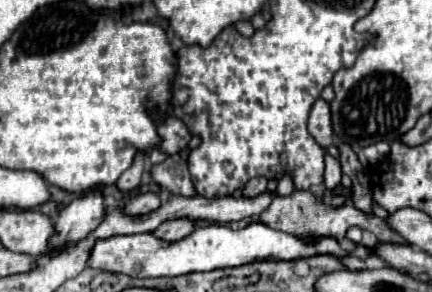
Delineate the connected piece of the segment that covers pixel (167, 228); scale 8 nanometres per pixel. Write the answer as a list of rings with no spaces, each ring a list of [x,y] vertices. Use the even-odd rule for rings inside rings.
[[[174,219],[174,221],[164,221],[160,227],[152,233],[158,239],[164,239],[166,243],[176,243],[184,237],[188,237],[194,231],[194,223],[190,219]]]

